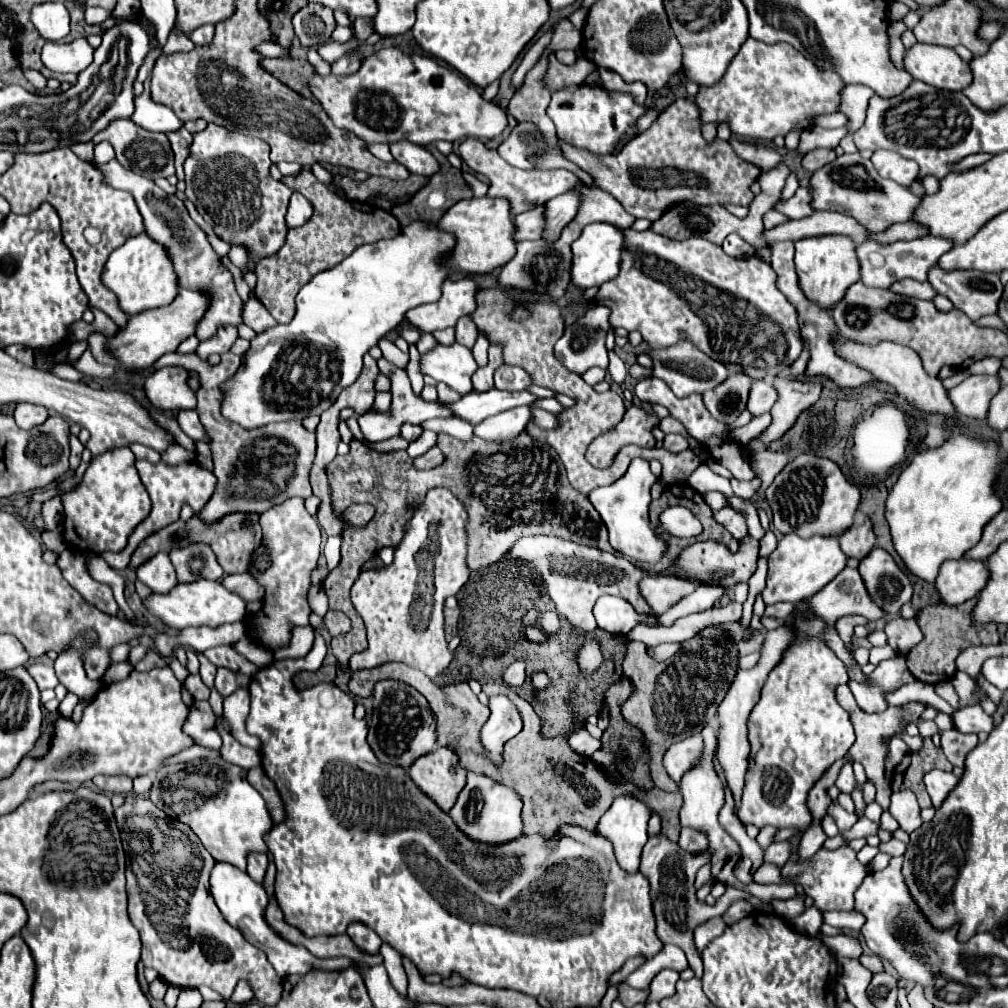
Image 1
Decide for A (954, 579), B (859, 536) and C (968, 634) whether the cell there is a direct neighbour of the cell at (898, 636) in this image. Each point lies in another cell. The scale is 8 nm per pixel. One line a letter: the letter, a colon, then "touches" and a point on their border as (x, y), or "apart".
A: apart
B: apart
C: touches (921, 634)

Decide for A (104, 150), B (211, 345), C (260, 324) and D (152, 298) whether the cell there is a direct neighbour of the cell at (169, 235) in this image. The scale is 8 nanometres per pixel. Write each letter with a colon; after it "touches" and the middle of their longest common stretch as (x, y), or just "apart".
A: touches (106, 163)
B: touches (217, 328)
C: touches (241, 312)
D: touches (169, 257)

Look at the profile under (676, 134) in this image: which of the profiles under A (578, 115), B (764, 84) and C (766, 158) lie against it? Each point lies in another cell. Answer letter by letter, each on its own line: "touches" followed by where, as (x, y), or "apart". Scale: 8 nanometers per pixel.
A: touches (600, 156)
B: touches (699, 109)
C: touches (743, 158)

